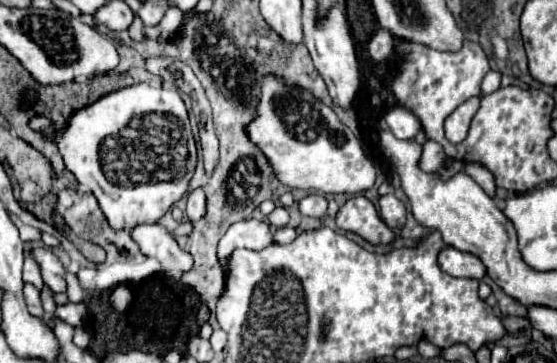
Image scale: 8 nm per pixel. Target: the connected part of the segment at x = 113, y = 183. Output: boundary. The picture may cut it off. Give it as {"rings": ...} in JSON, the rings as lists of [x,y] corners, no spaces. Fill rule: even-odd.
{"rings":[[[131,85],[103,95],[95,103],[73,111],[61,129],[45,115],[33,115],[29,125],[33,131],[57,145],[65,167],[95,195],[113,229],[129,231],[135,223],[159,221],[173,207],[173,203],[185,195],[197,167],[197,145],[191,133],[185,103],[177,91],[167,91],[159,85]]]}

